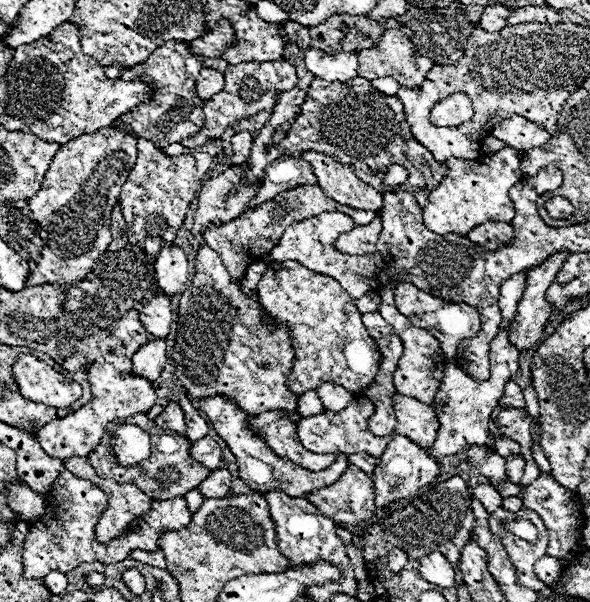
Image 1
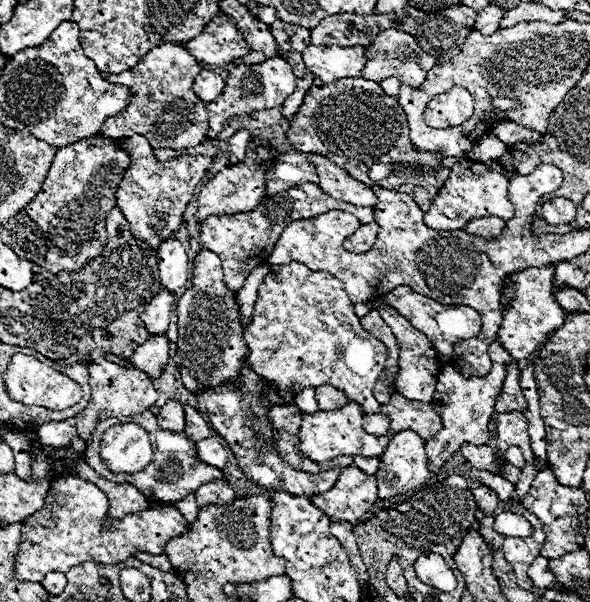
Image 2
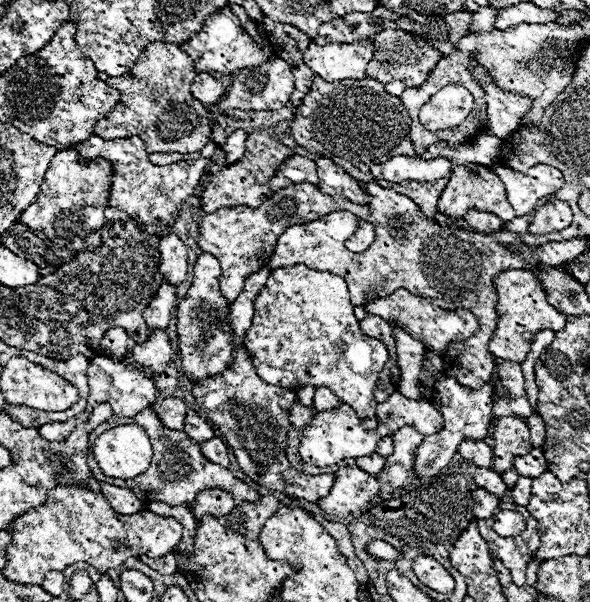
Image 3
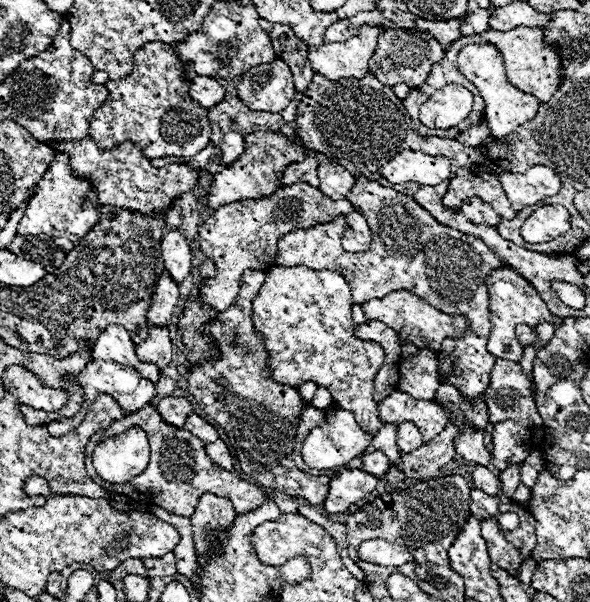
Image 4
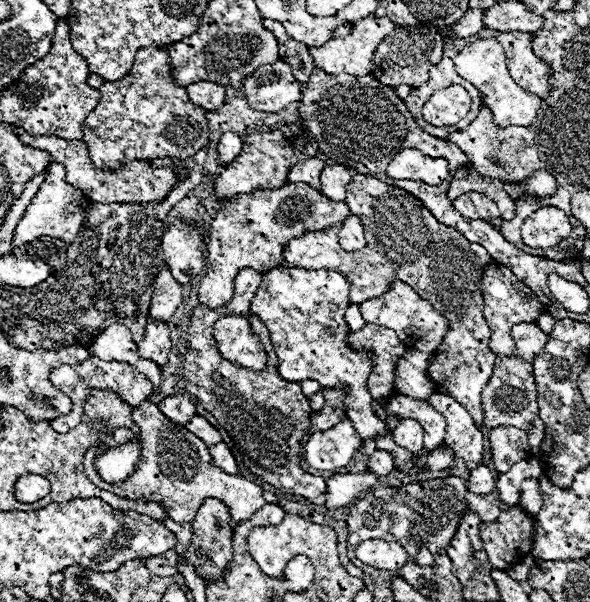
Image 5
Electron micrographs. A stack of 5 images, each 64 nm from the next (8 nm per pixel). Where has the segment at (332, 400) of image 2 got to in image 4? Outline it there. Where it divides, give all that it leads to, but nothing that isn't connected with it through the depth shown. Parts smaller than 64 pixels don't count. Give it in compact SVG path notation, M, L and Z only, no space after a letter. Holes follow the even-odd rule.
M318 388L316 390L316 396L314 396L314 400L310 402L314 408L320 408L320 410L324 410L324 408L328 408L328 406L332 406L332 394L326 390L326 388Z

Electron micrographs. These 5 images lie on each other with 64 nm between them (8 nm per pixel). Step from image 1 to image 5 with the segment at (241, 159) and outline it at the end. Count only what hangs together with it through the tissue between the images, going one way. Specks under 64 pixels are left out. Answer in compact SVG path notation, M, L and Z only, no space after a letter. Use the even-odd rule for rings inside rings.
M226 132L220 142L218 142L218 156L220 162L226 166L230 164L230 160L234 160L238 154L242 152L242 138L234 132Z

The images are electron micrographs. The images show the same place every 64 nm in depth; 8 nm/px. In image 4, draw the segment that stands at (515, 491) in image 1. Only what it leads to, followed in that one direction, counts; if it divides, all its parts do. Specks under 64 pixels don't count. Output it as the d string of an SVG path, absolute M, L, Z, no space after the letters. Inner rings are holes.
M476 466L472 478L474 478L474 488L478 488L490 496L496 496L502 492L500 478L492 470L488 470L486 466Z

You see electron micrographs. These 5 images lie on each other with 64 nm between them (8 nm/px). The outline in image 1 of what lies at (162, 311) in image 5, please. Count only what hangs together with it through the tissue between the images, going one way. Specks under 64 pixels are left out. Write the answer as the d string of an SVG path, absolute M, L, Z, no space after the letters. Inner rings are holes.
M158 292L140 312L140 322L144 324L146 332L150 332L154 338L162 336L166 338L172 324L172 308L170 298L162 292Z

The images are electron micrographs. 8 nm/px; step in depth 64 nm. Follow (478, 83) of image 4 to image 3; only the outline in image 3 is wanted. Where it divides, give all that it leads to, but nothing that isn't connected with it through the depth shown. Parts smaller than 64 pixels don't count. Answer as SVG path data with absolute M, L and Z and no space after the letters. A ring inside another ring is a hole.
M476 70L474 74L482 82L486 92L488 130L498 138L506 138L512 130L518 128L520 116L530 108L530 100L496 88L484 70Z

